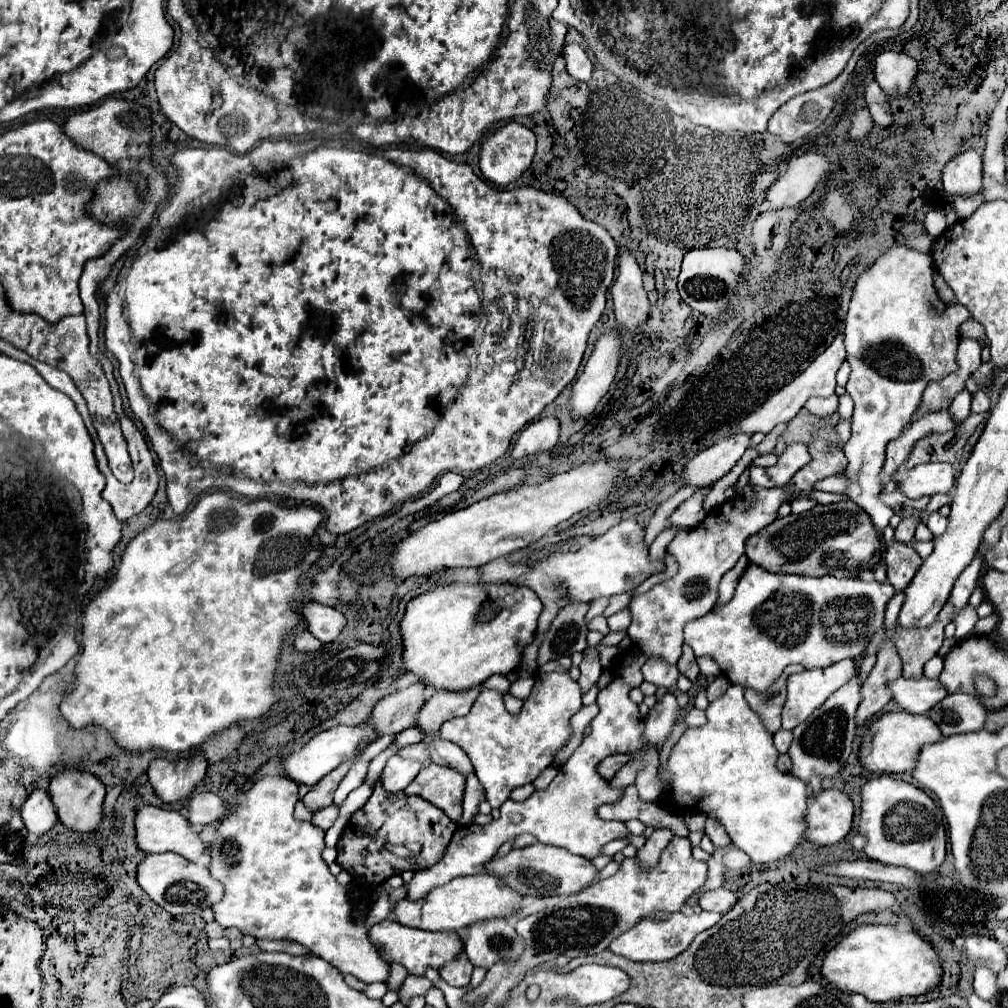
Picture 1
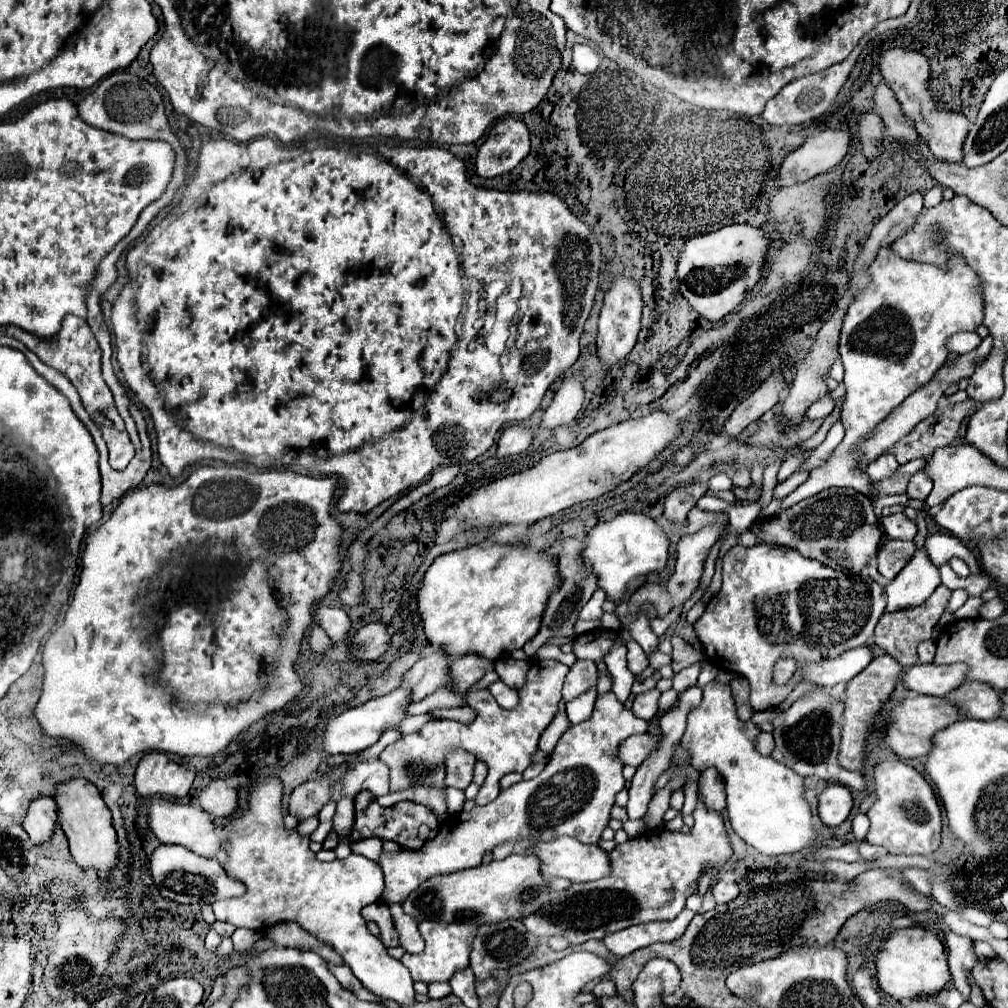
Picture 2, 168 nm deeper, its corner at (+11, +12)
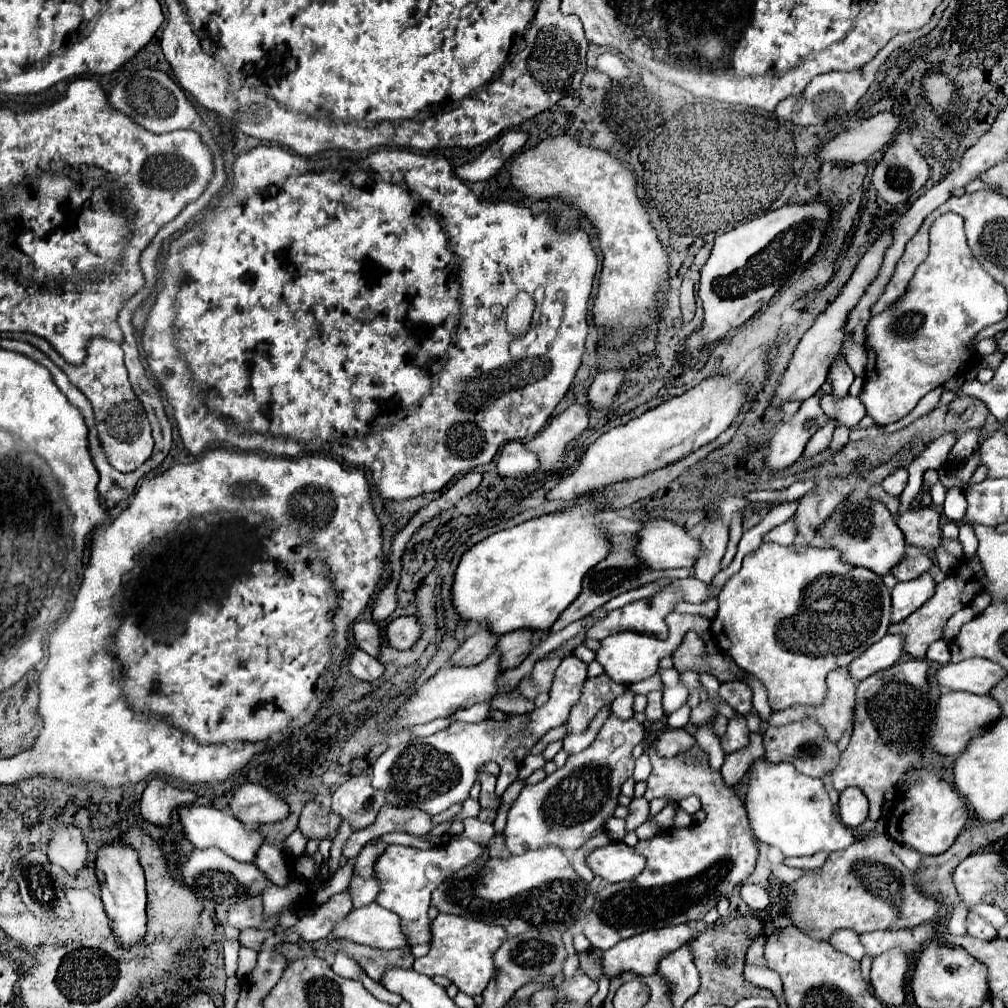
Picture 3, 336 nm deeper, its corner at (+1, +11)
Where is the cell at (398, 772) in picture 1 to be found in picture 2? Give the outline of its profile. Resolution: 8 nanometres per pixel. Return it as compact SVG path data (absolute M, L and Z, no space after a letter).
M379 759L357 763L331 789L331 799L337 803L343 797L355 799L359 791L371 791L373 797L389 793L389 769Z

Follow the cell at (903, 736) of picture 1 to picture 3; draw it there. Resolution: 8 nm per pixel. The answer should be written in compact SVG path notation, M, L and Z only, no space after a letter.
M945 692L935 708L933 728L929 730L929 748L941 756L959 756L967 742L1001 716L999 704L991 696L977 696L967 692Z

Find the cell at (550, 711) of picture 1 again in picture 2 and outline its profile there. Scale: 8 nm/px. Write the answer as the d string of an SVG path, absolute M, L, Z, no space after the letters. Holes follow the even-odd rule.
M545 659L535 661L527 673L527 683L519 691L519 705L515 709L503 709L497 705L493 695L487 689L475 691L467 697L467 705L477 709L477 719L473 723L457 723L453 719L439 719L427 723L421 731L405 735L397 743L389 745L379 759L389 767L389 779L391 779L391 791L403 791L409 787L425 785L433 787L433 777L427 777L427 767L431 769L443 769L445 765L445 747L457 747L473 753L477 759L487 761L489 775L479 789L475 797L475 805L487 805L499 795L499 779L507 773L519 771L523 773L531 765L531 755L537 751L537 743L541 733L549 727L557 713L557 705L561 701L561 687L565 681L565 675L569 673L569 667ZM417 767L423 769L423 773L417 773Z

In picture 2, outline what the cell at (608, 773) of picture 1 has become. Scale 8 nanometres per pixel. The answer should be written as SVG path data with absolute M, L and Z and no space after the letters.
M651 733L629 737L619 749L619 759L627 765L641 765L641 761L645 761L645 757L649 757L649 753L653 753L653 749L657 747L657 737L659 735Z

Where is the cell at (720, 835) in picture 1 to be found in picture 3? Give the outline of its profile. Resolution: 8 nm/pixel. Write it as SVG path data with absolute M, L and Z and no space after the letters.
M755 732L749 736L751 744L731 756L725 756L725 764L721 766L721 776L727 786L737 786L743 776L747 774L749 766L753 760L765 756L765 746L763 746L763 732Z

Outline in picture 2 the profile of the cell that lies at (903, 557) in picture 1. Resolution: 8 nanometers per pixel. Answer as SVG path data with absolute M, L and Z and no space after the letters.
M891 539L887 541L879 553L877 553L877 563L879 563L879 573L885 579L897 577L897 573L909 563L909 559L915 553L915 545L911 541L899 541Z

